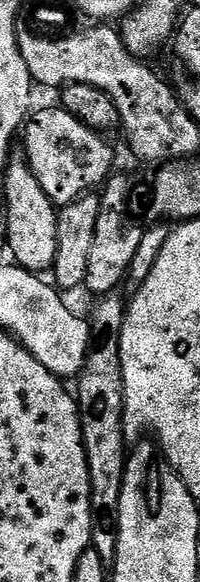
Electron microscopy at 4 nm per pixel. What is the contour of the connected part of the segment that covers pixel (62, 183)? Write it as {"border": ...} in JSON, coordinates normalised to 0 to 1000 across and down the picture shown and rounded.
{"border":[[[300,180],[185,191],[145,199],[120,218],[120,273],[150,282],[180,311],[200,311],[200,325],[240,332],[275,357],[305,359],[395,342],[405,335],[465,330],[525,316],[575,292],[570,259],[550,254],[550,246],[530,241],[545,237],[525,230],[420,215]]]}

